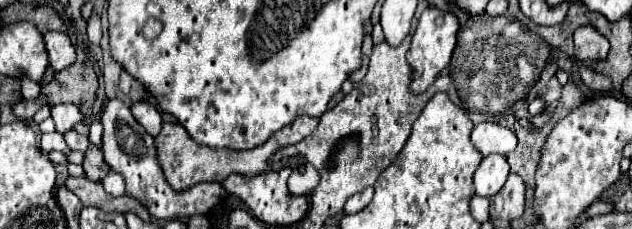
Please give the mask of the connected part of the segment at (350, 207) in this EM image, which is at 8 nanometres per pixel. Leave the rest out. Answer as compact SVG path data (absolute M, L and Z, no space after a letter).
M367 187L361 193L355 193L351 199L347 199L347 203L343 207L343 213L357 213L357 211L361 211L369 203L371 197L373 197L373 187Z

